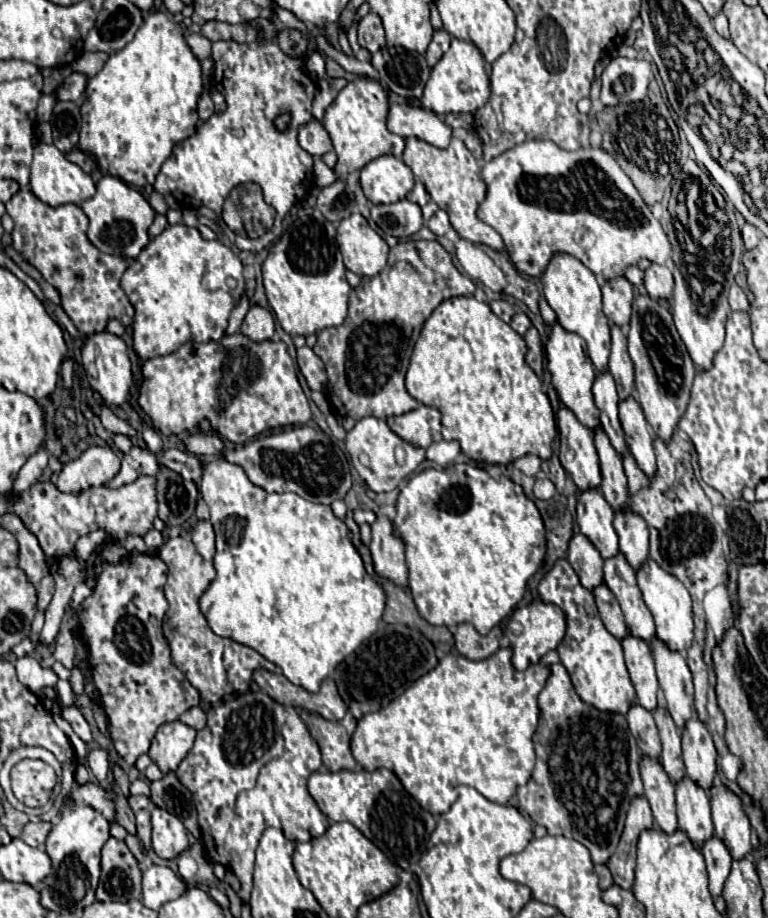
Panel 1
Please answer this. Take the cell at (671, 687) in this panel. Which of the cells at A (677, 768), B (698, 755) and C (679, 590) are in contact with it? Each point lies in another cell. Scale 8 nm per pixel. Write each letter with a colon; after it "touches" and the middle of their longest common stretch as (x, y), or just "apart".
A: touches (671, 716)
B: touches (686, 720)
C: touches (668, 645)

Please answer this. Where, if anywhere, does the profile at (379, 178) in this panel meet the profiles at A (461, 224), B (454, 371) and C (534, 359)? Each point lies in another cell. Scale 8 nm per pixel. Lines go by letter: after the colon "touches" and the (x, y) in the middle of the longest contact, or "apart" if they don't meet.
A: touches (409, 167)
B: apart
C: apart

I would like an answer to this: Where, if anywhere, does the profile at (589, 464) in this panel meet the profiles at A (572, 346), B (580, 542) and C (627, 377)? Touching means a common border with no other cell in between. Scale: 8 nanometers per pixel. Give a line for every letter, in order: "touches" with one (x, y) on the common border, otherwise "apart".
A: touches (576, 417)
B: apart
C: apart

